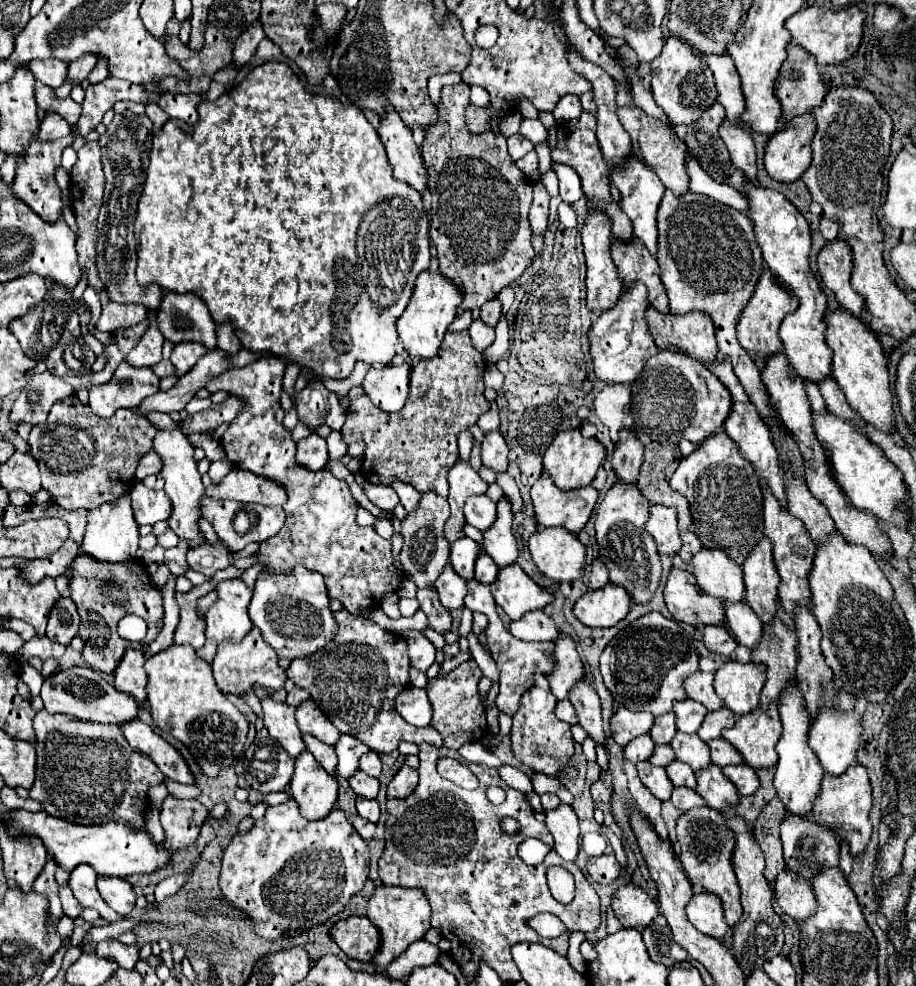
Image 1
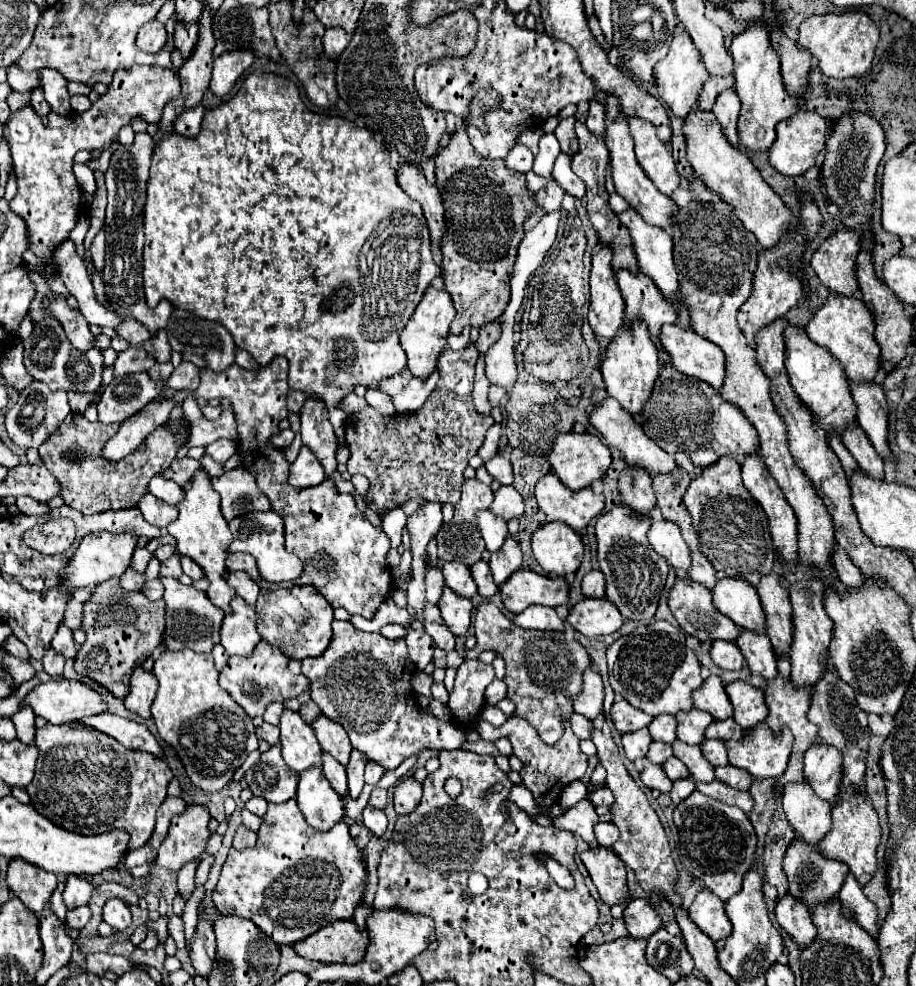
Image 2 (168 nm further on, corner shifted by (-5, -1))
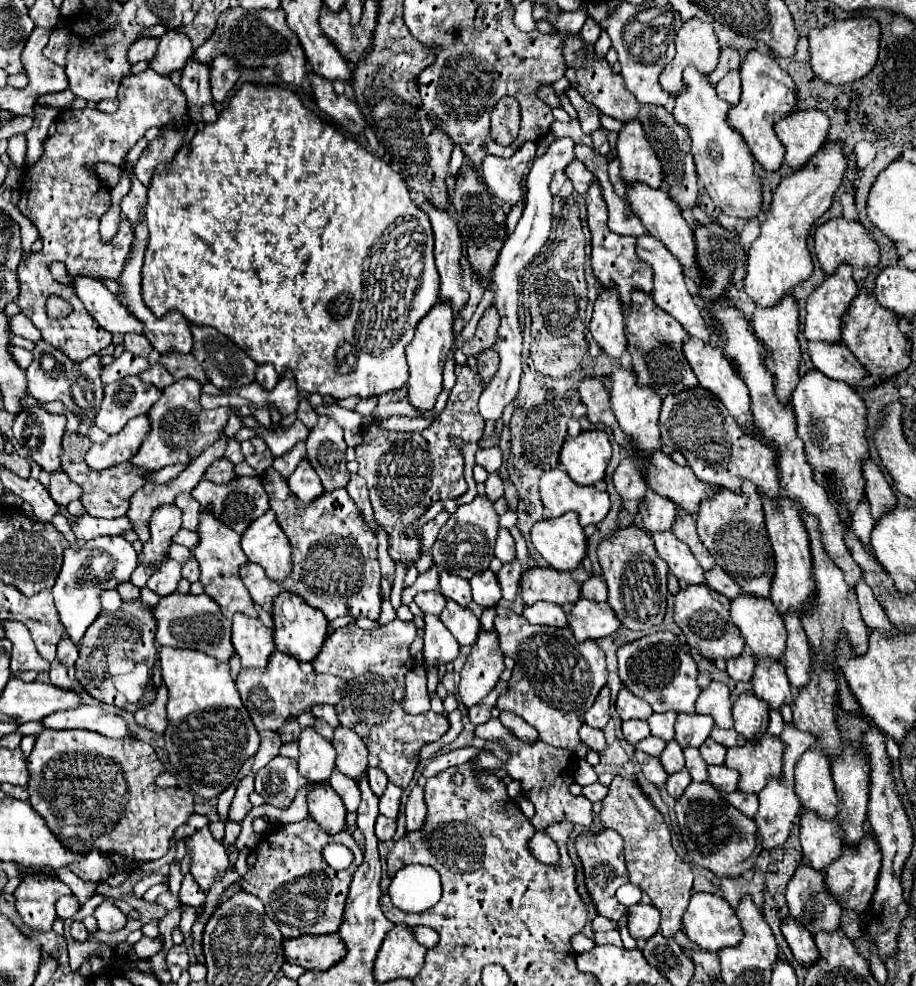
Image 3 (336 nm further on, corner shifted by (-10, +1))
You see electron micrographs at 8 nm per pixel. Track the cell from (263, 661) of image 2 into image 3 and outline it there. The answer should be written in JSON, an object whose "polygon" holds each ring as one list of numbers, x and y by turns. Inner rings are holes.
{"polygon":[[279,651,271,655,271,661,265,671,243,669,235,679,235,683,241,693,243,705,247,707,253,719,255,729,275,731,275,733,279,733,289,719,297,719,301,711,311,711,313,705,321,705,321,703,337,705,349,693,349,683,345,679,335,675,319,675,319,673,305,675,293,657]]}

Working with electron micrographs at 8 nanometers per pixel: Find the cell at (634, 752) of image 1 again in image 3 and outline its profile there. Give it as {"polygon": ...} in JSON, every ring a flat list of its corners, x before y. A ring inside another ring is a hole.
{"polygon":[[643,719,623,721,621,729,623,729,623,737,625,737,631,745,635,745,635,743,639,743,643,737,651,735,651,733,649,733,649,725,647,725,647,721,643,721]]}

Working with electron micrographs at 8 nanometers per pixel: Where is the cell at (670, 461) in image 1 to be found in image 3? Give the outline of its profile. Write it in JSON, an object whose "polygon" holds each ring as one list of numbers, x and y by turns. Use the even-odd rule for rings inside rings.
{"polygon":[[679,509,677,513,677,519,675,519,675,525,673,525,673,533,679,541,687,543,691,553,695,555,695,559,699,561,699,565,705,569,705,571,711,571,715,567,715,559,711,557,711,553,707,553,705,545,701,543,699,535,697,535,697,527,695,527,695,517,691,517,689,513,683,513]]}

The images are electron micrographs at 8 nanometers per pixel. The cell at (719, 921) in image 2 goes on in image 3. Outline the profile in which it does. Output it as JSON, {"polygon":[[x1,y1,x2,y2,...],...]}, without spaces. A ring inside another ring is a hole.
{"polygon":[[695,893,691,897,683,913,683,931,691,939,691,943,695,943,699,949,713,951,713,953,721,951,723,947,735,947,743,939,743,929,731,905,723,897,711,893]]}

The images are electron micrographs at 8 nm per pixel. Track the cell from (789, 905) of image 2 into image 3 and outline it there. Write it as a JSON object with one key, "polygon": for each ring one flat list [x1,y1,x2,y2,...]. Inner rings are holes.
{"polygon":[[789,917,781,923,781,931,785,941,789,943,789,949,793,953,793,957,797,959,797,963,801,963,803,967,811,967,813,963,819,961,819,949,811,937,811,933,807,933,803,929,803,925,795,925,795,921,791,921]]}

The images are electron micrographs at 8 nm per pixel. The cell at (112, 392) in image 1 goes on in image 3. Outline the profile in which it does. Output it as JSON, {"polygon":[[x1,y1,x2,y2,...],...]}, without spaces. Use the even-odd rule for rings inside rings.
{"polygon":[[125,377,123,381,111,383,105,387,95,425,109,435,119,433,129,419,149,413,159,397,161,391,153,385,145,385,139,377]]}

